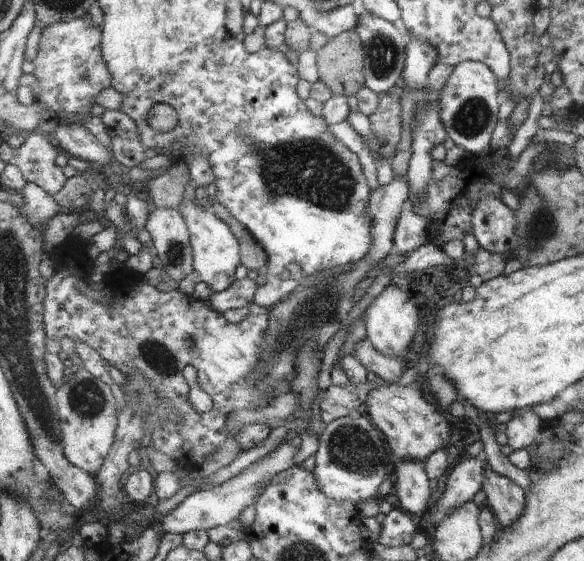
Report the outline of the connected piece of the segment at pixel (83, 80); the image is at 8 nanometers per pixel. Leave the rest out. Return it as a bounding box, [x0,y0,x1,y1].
[33,16,114,124]

